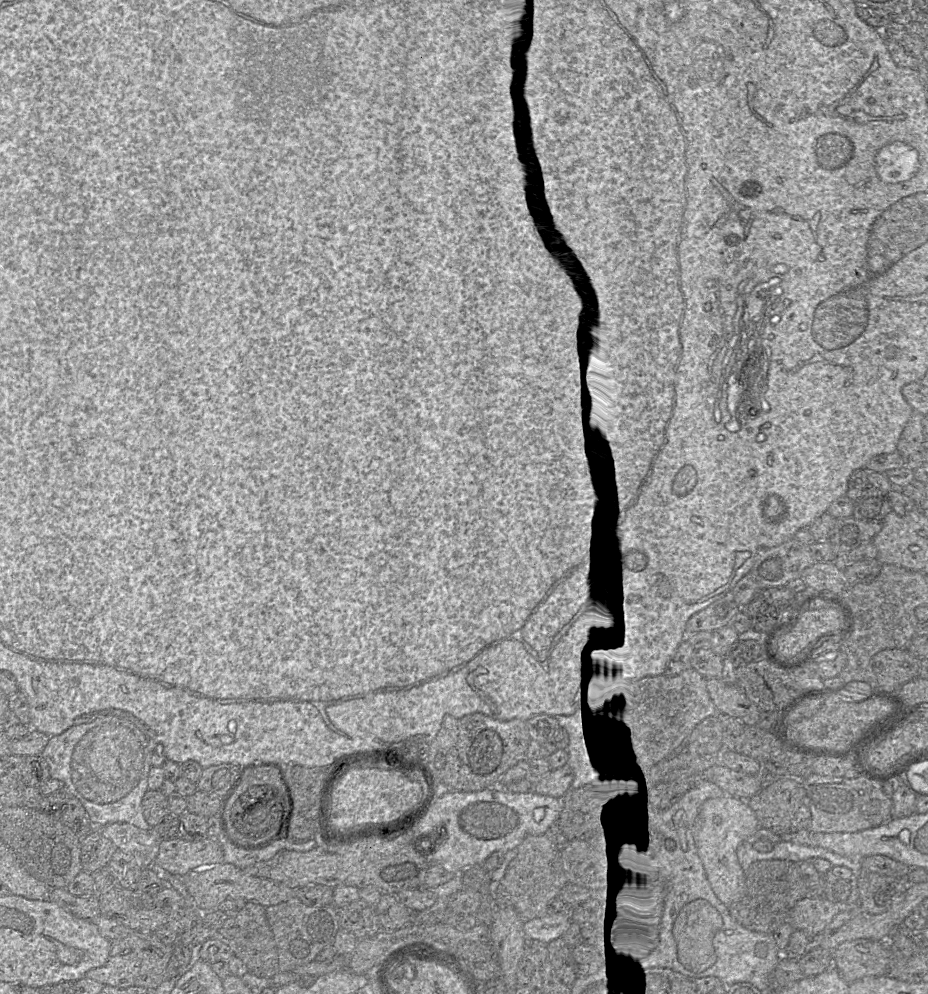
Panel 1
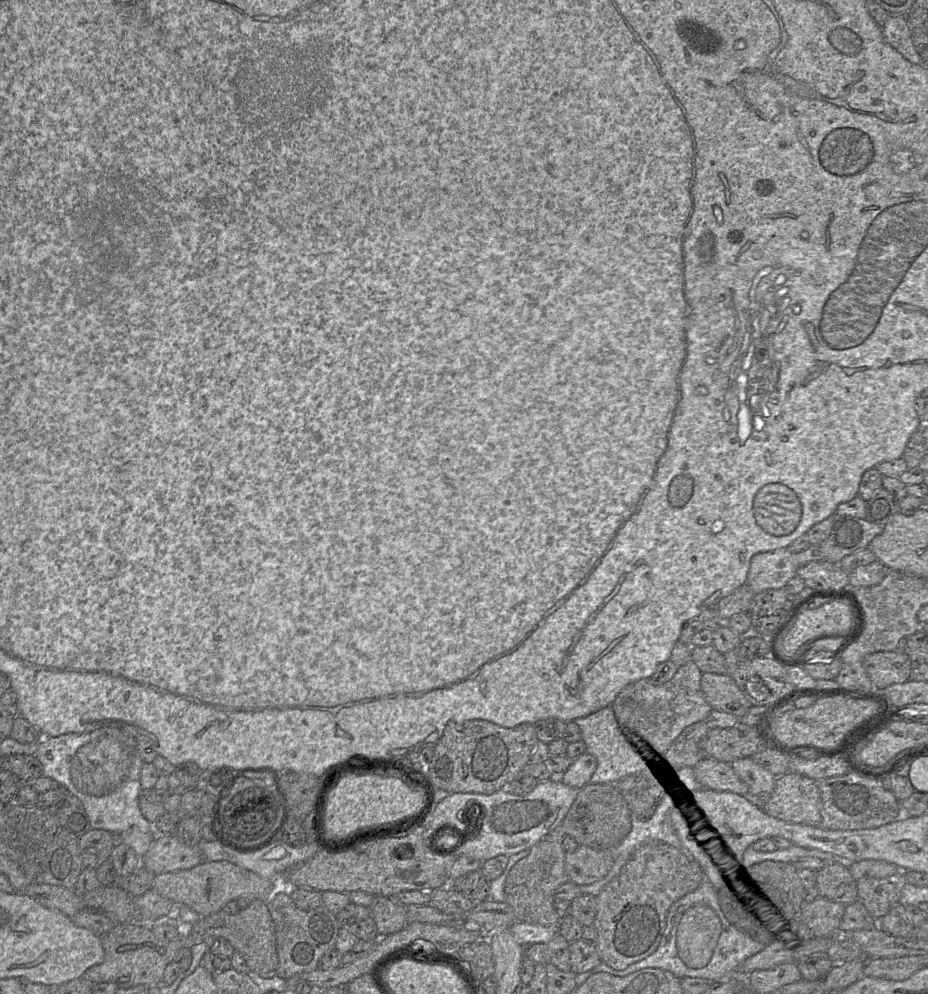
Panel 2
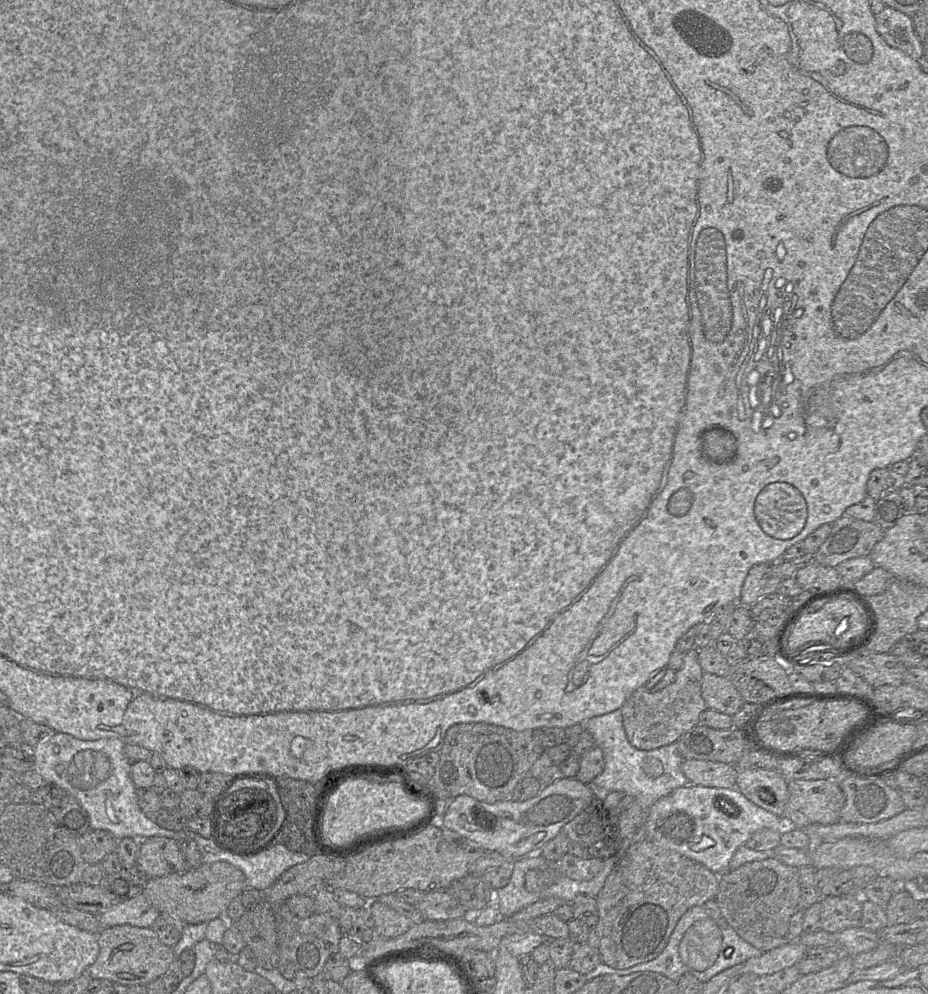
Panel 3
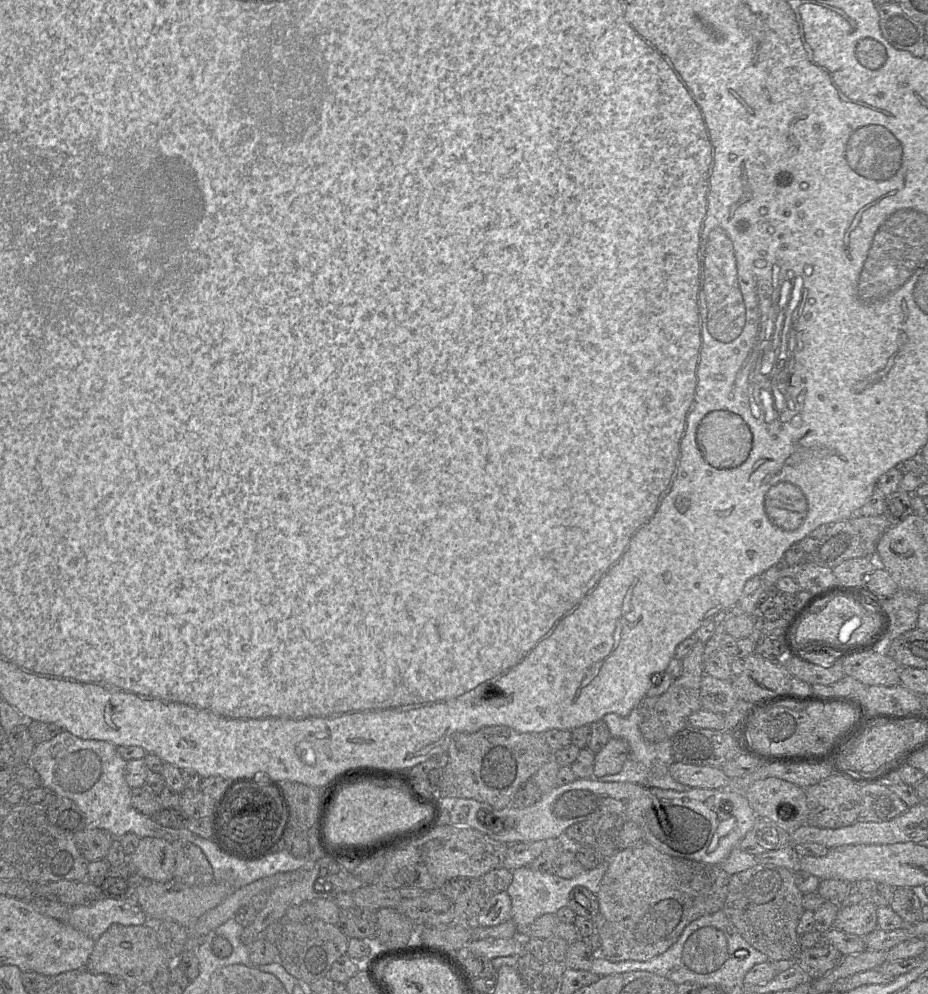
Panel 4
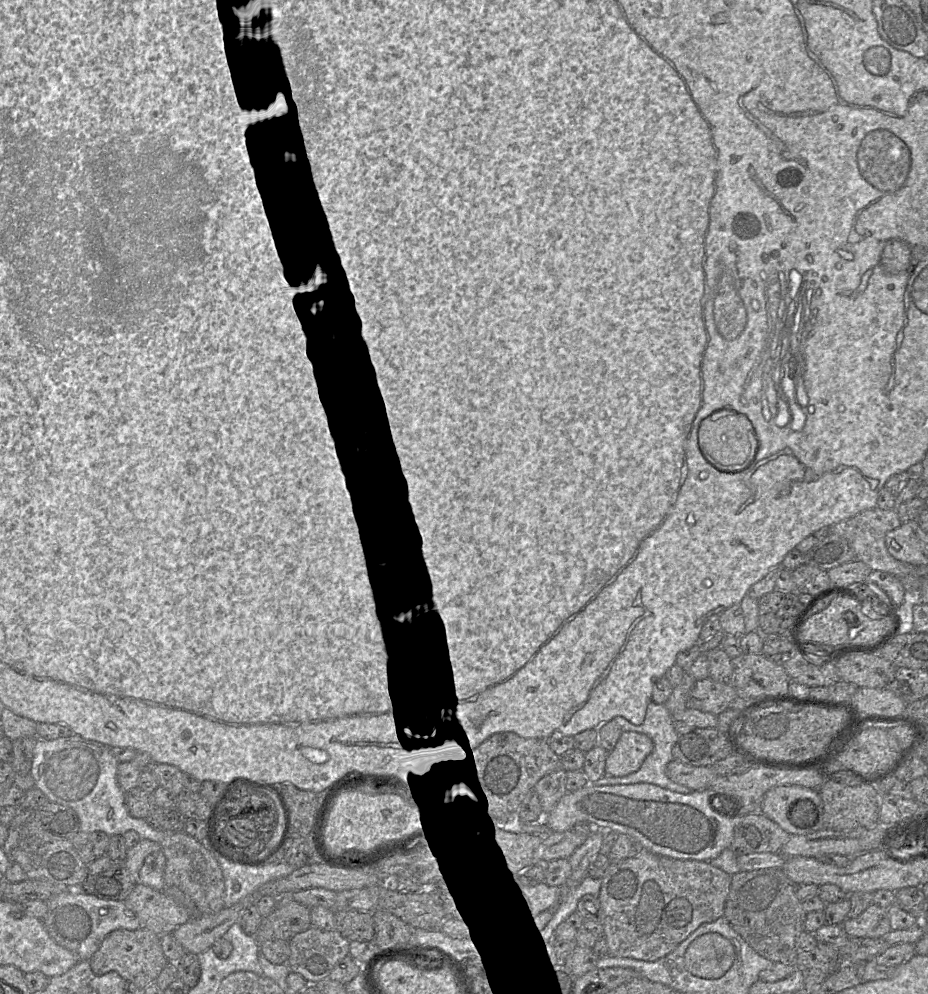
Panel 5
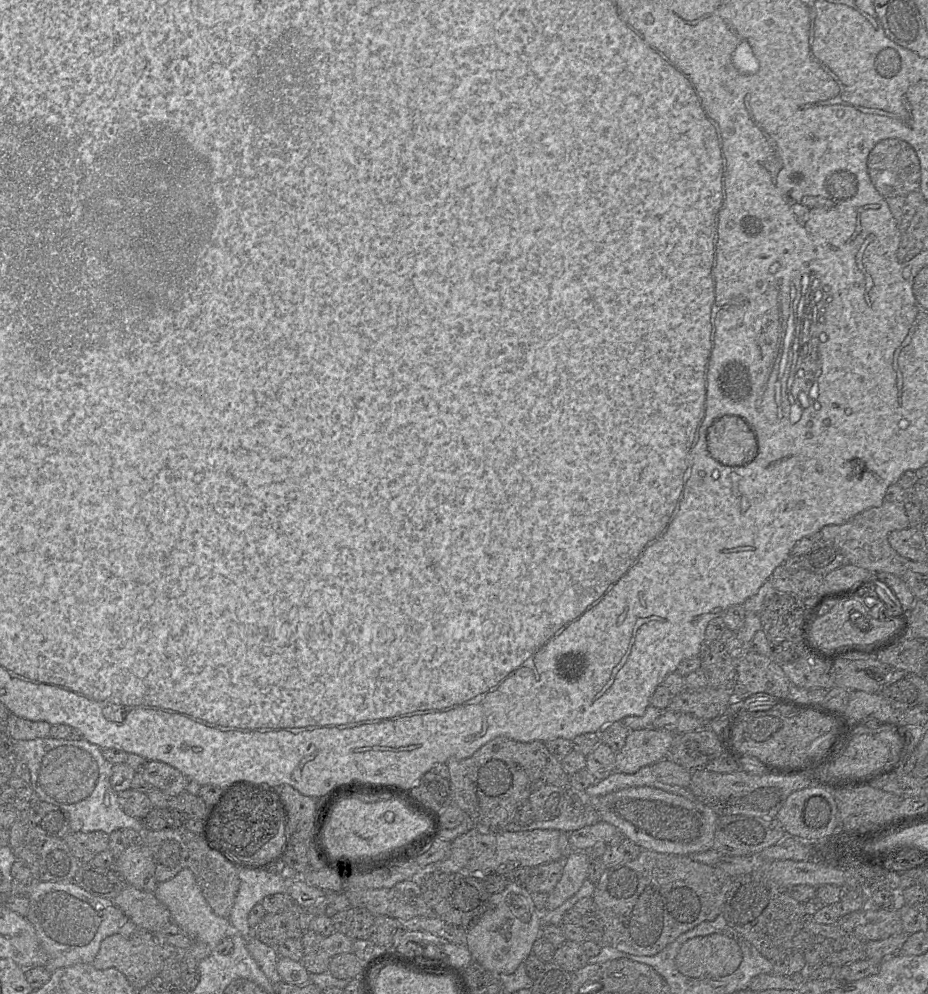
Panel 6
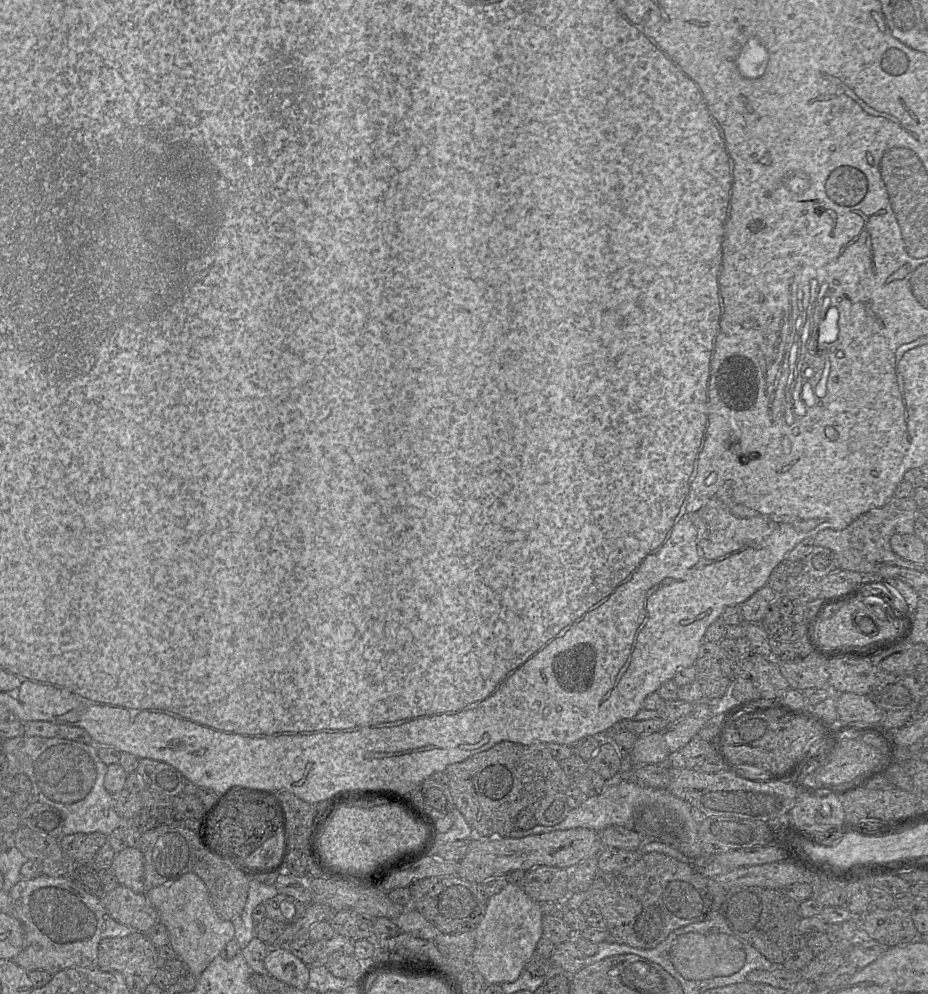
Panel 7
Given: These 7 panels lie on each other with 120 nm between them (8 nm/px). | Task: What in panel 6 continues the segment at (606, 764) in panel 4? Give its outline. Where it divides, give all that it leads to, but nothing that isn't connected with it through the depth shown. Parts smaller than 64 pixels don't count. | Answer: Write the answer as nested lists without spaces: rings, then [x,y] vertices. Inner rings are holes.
[[[666,729],[630,730],[623,748],[616,753],[615,771],[632,774],[668,757],[675,734]]]

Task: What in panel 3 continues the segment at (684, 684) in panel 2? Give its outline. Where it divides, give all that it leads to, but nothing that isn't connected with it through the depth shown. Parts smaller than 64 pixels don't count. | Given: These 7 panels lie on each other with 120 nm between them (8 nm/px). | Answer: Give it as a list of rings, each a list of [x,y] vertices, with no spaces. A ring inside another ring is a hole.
[[[693,648],[683,654],[683,664],[675,671],[675,679],[663,689],[650,692],[645,686],[636,689],[620,708],[623,726],[628,741],[640,750],[652,750],[677,742],[686,732],[698,724],[700,714],[707,709],[701,695],[703,670],[698,662],[698,649]]]

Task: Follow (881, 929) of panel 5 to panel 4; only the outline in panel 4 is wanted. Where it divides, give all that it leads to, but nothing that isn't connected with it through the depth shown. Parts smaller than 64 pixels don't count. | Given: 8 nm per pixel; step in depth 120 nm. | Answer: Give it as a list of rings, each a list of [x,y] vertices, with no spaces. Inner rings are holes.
[[[870,900],[840,905],[834,928],[864,937],[878,929],[877,908]]]

